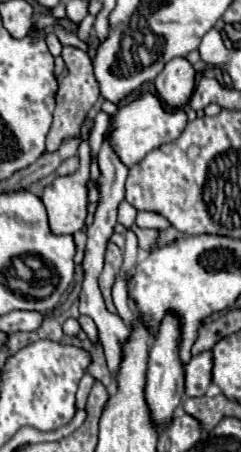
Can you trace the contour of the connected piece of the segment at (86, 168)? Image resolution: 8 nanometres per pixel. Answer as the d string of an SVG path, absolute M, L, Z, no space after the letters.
M80 143L78 149L80 167L66 175L54 179L42 193L42 203L48 211L48 225L54 235L76 233L86 221L86 181L90 179L90 145Z

